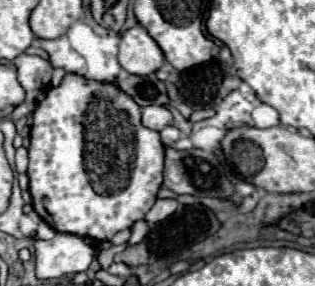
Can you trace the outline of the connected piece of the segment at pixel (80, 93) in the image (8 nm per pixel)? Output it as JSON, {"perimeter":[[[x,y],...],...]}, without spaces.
{"perimeter":[[[67,72],[65,78],[61,80],[59,86],[51,88],[45,96],[45,100],[35,108],[33,112],[33,126],[31,126],[31,146],[29,146],[29,192],[33,196],[33,208],[35,212],[57,232],[67,232],[67,234],[77,234],[77,236],[89,236],[95,240],[111,240],[117,232],[131,228],[137,220],[143,220],[143,216],[153,208],[157,200],[157,192],[163,184],[163,156],[165,156],[165,146],[161,144],[159,132],[145,128],[141,124],[141,108],[127,96],[119,86],[99,82],[93,78],[79,76],[75,72]]]}

